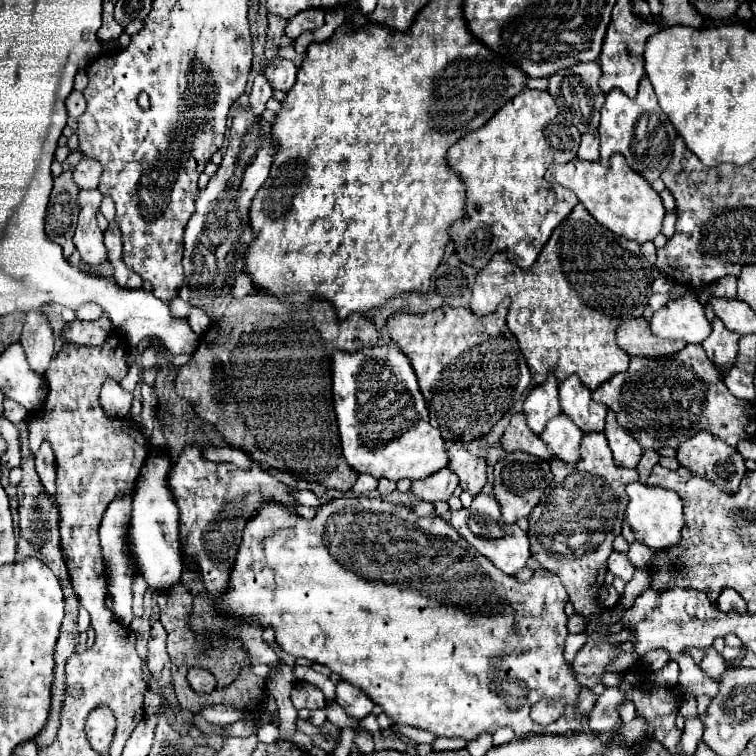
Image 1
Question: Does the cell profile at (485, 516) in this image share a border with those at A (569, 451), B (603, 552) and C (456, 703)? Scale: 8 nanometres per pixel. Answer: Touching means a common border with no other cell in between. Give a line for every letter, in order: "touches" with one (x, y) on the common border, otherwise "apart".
A: apart
B: touches (529, 543)
C: touches (477, 550)

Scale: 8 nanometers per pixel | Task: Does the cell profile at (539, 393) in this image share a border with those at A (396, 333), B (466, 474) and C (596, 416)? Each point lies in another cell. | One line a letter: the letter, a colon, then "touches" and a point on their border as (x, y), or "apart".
A: touches (526, 392)
B: apart
C: touches (559, 397)

